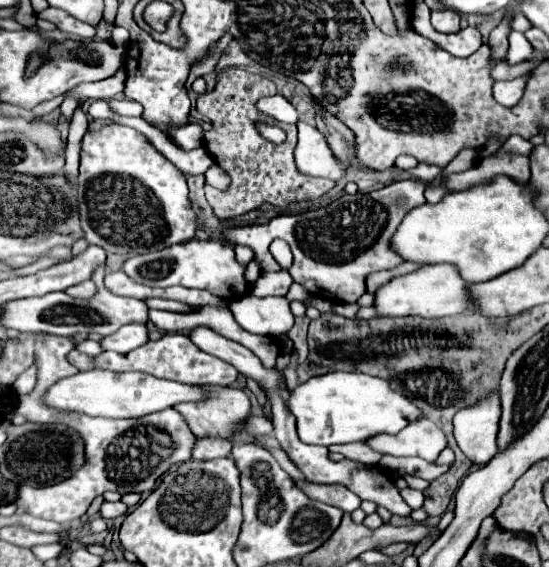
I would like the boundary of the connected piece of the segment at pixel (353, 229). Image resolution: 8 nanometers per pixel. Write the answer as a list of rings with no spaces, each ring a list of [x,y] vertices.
[[[395,181],[373,193],[345,193],[321,209],[311,209],[299,215],[277,215],[265,225],[229,227],[221,231],[221,239],[229,245],[245,245],[253,249],[261,273],[281,269],[269,253],[269,245],[273,239],[285,239],[293,251],[289,275],[295,283],[303,285],[311,295],[355,303],[365,293],[365,277],[369,273],[391,269],[401,263],[401,259],[391,251],[389,239],[405,213],[426,202],[424,191],[425,183],[421,181]]]

